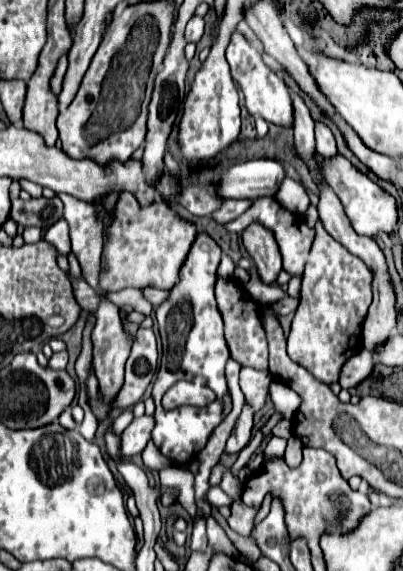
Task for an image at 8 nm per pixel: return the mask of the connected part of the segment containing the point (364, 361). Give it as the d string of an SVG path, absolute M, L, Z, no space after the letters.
M360 350L358 354L354 354L342 368L340 374L340 386L342 388L354 388L360 382L364 382L372 372L374 372L374 356L368 350Z

